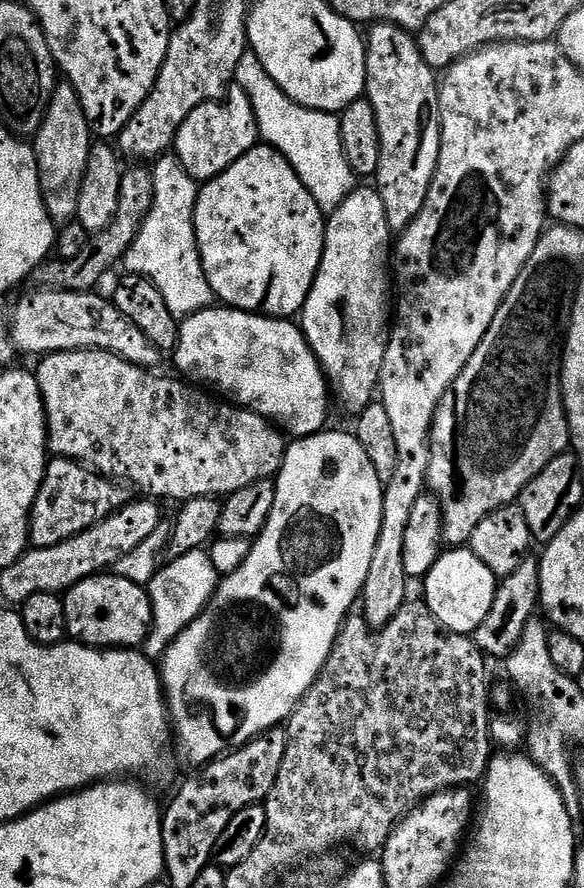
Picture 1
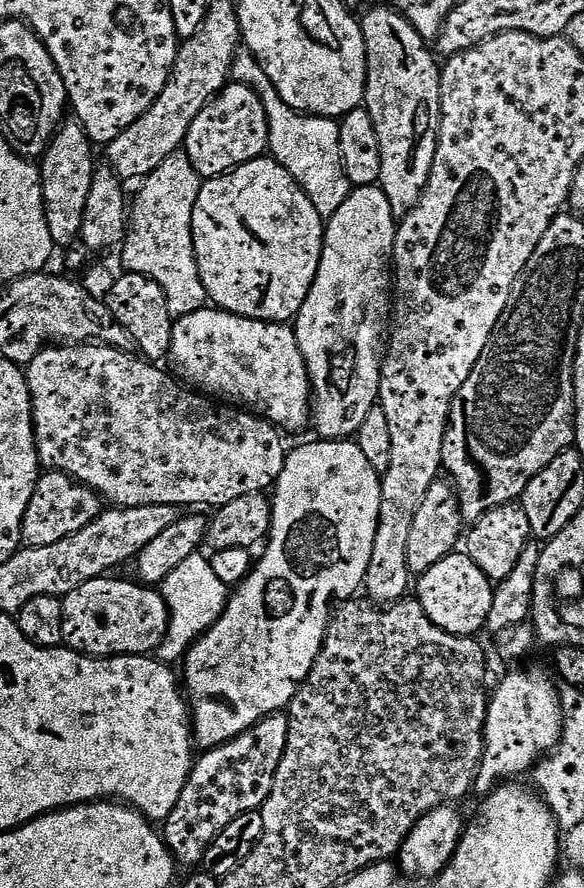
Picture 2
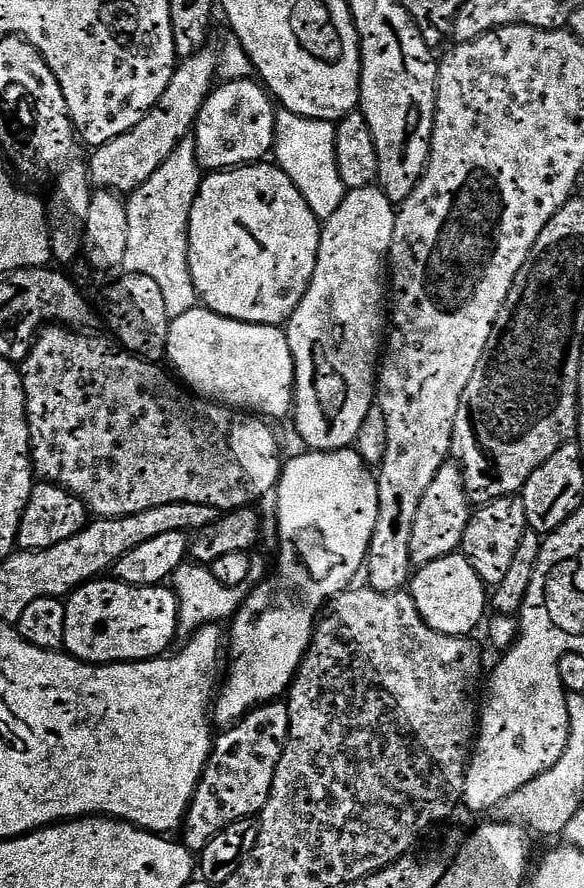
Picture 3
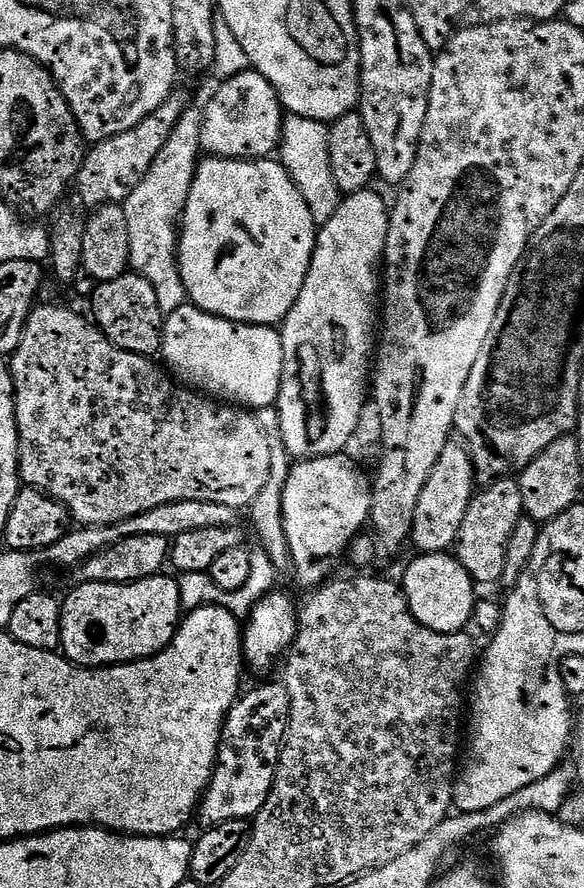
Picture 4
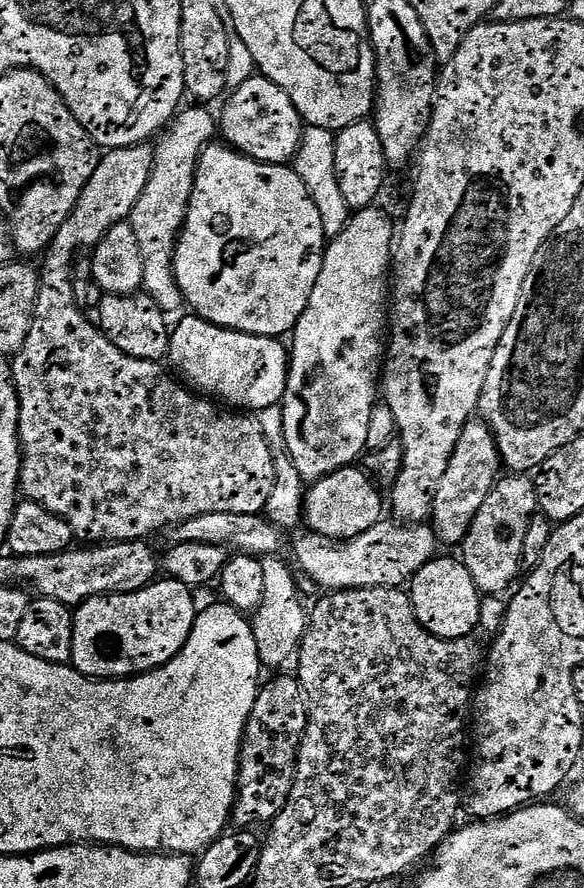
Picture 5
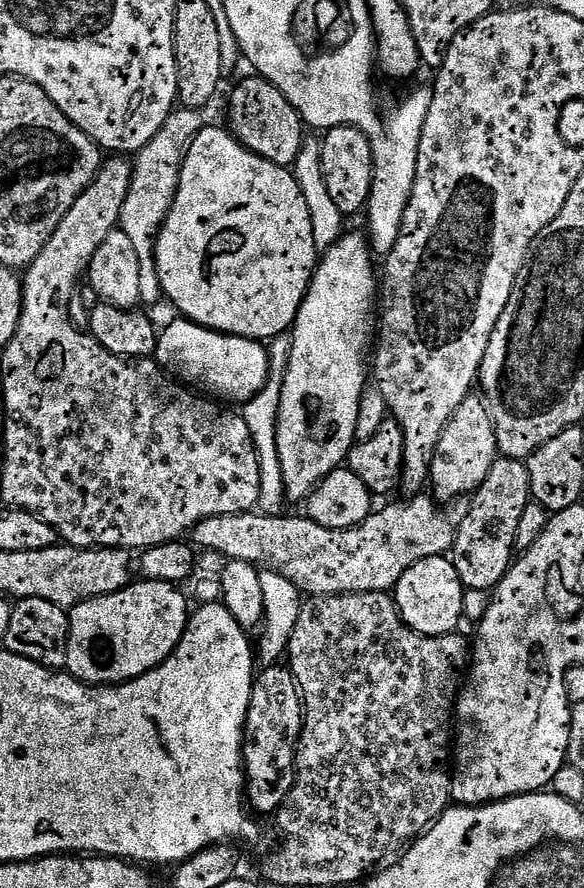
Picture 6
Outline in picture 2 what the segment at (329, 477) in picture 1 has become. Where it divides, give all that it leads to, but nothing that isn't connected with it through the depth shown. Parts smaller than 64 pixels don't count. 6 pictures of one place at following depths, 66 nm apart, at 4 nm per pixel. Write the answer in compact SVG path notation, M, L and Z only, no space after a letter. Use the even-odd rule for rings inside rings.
M316 438L313 441L313 444L304 444L301 448L294 449L293 452L291 449L284 457L284 469L274 485L276 496L271 497L272 528L262 548L264 549L264 557L261 560L260 558L257 559L251 572L243 581L235 585L234 591L229 595L228 604L225 606L223 614L218 618L218 622L214 622L214 626L210 626L208 631L189 648L187 656L182 661L182 667L184 667L182 684L190 697L190 715L194 740L199 747L201 744L201 749L207 750L230 744L232 740L238 738L243 732L250 730L260 720L276 713L283 713L291 705L293 698L296 696L296 691L300 689L300 685L306 682L306 678L322 650L324 639L328 633L328 621L334 615L332 600L337 599L336 601L340 602L351 600L359 593L356 591L361 591L364 588L364 579L370 566L370 554L374 554L374 538L380 521L380 507L382 506L381 473L377 472L374 466L370 466L370 458L366 458L366 454L362 454L359 443L355 439L321 440Z

